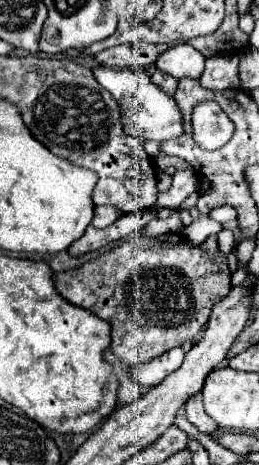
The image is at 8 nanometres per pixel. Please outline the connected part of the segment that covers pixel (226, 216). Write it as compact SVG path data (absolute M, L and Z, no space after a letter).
M219 207L219 209L213 209L211 213L209 213L209 217L211 219L215 219L215 221L219 221L219 223L227 223L227 221L233 221L235 217L237 217L237 213L231 209L231 207Z

